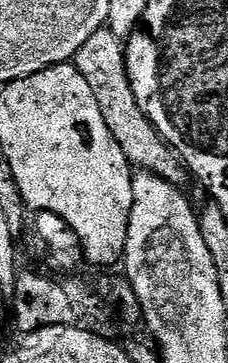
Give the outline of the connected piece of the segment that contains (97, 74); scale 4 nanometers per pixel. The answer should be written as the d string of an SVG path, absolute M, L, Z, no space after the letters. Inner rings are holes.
M104 32L96 35L92 45L82 48L74 56L72 63L83 75L89 77L98 102L105 109L106 120L112 135L122 145L131 165L152 172L155 176L162 177L163 180L178 182L182 172L184 174L183 161L181 159L178 161L174 157L173 150L162 141L161 134L154 129L153 122L146 117L146 112L142 109L145 107L132 90L132 82L126 65L127 45L121 37L113 37L110 39L112 42L109 42L107 37L109 38L109 35Z

